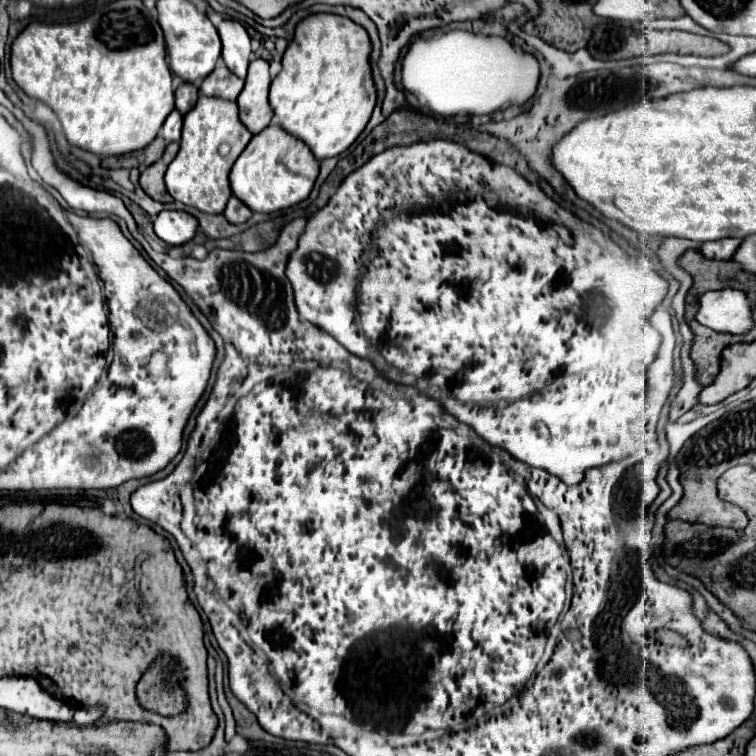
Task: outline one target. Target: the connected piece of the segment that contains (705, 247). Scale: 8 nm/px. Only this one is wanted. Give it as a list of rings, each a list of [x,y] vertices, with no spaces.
[[[722,238],[714,242],[702,242],[700,244],[700,254],[706,258],[716,258],[716,260],[730,260],[732,254],[736,252],[736,246],[740,244],[740,238]]]

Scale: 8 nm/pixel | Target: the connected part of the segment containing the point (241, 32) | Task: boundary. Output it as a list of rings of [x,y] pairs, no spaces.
[[[222,20],[218,26],[218,34],[222,40],[222,58],[238,78],[246,78],[246,70],[250,64],[250,36],[244,26],[236,20]]]

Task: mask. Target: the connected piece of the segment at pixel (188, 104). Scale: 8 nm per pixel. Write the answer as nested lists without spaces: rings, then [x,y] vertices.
[[[182,84],[176,90],[176,110],[180,114],[186,114],[198,100],[198,88],[194,84]]]

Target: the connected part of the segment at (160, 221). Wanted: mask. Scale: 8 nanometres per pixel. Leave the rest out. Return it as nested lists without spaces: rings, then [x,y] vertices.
[[[164,210],[154,218],[156,236],[170,246],[182,246],[188,240],[192,240],[196,228],[198,228],[198,222],[188,212],[168,212],[168,210]]]

